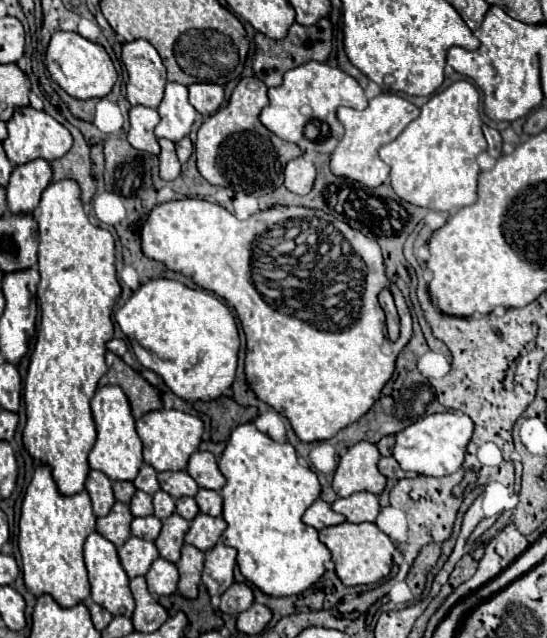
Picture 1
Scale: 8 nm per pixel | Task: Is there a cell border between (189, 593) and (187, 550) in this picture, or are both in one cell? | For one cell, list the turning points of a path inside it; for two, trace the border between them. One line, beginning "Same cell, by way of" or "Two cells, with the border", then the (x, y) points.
Same cell, by way of (186, 571)

